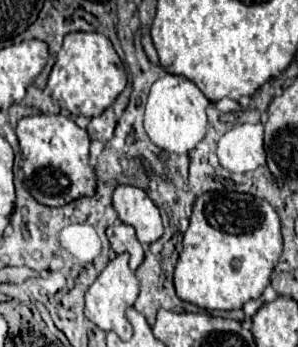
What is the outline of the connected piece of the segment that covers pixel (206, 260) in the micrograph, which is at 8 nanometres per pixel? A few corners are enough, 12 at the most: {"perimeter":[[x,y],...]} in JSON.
{"perimeter":[[203,193],[183,235],[177,295],[241,309],[281,247],[265,199]]}

